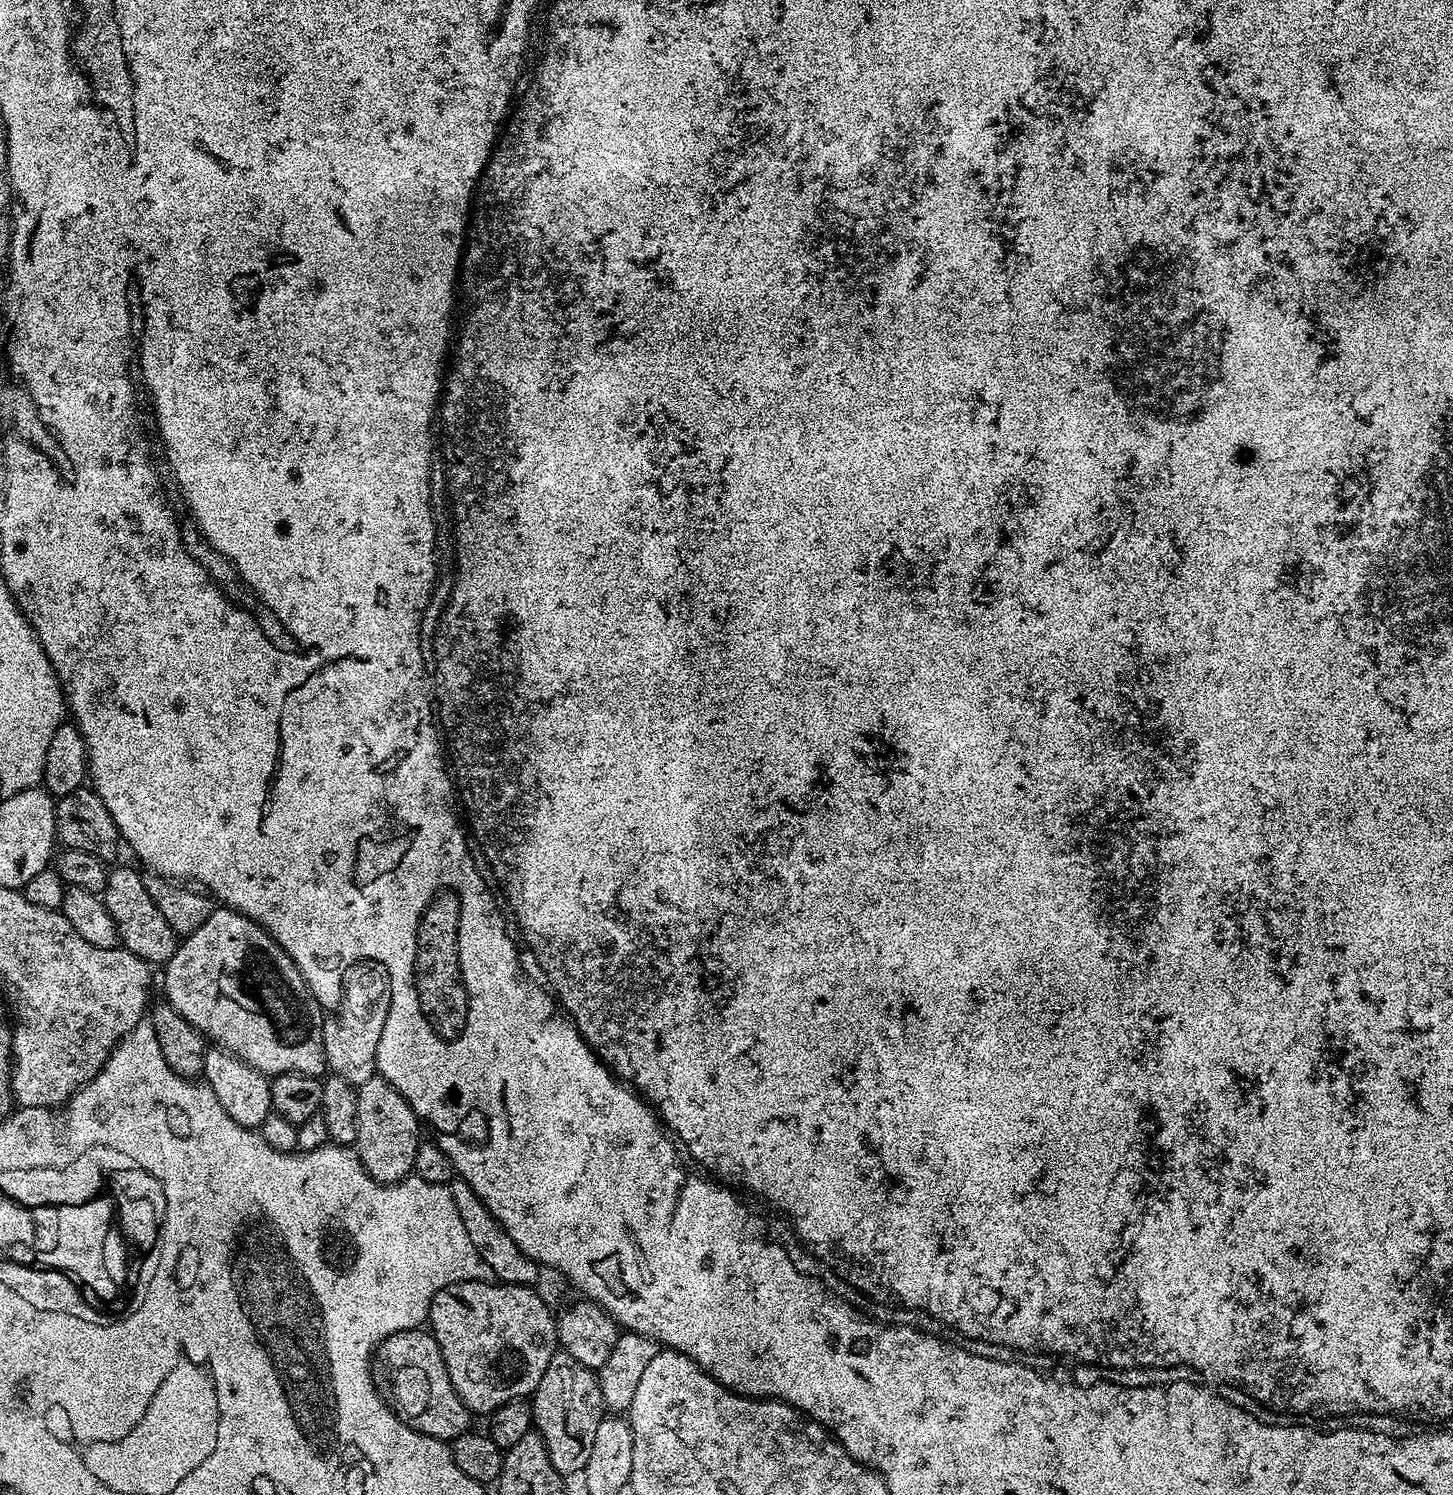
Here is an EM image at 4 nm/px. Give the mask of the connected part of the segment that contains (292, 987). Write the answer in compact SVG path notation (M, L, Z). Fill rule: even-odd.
M223 906L213 907L210 918L194 930L194 934L183 937L177 943L176 952L163 965L163 999L186 1022L190 1022L209 1041L232 1052L271 1078L283 1072L297 1072L307 1076L323 1077L326 1072L326 1054L322 1046L322 1026L325 1009L314 998L306 978L298 966L276 944L275 938L261 924L248 916Z

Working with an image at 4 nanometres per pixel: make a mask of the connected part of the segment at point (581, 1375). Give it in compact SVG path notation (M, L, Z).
M557 1350L550 1358L550 1366L546 1366L546 1374L542 1374L542 1382L538 1382L536 1391L532 1393L530 1403L535 1431L539 1432L546 1442L546 1450L554 1470L558 1470L565 1478L571 1478L575 1472L576 1475L583 1473L590 1458L590 1449L594 1446L598 1422L602 1422L606 1415L599 1375L593 1369L582 1366L582 1362L570 1358L570 1354Z

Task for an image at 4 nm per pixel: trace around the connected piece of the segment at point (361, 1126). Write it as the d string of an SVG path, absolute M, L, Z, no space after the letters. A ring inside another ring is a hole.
M377 1074L370 1082L356 1088L358 1098L358 1138L354 1145L356 1157L362 1162L366 1174L383 1184L398 1184L406 1177L413 1175L414 1154L418 1154L418 1146L422 1139L422 1122L414 1114L414 1110Z

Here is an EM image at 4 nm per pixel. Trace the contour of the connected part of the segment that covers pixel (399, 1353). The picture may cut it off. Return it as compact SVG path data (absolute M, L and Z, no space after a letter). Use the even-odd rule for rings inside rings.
M431 1331L399 1332L385 1338L372 1354L372 1381L376 1392L384 1399L384 1405L403 1424L418 1430L423 1436L451 1442L469 1431L468 1407L460 1401L450 1382L442 1350Z

